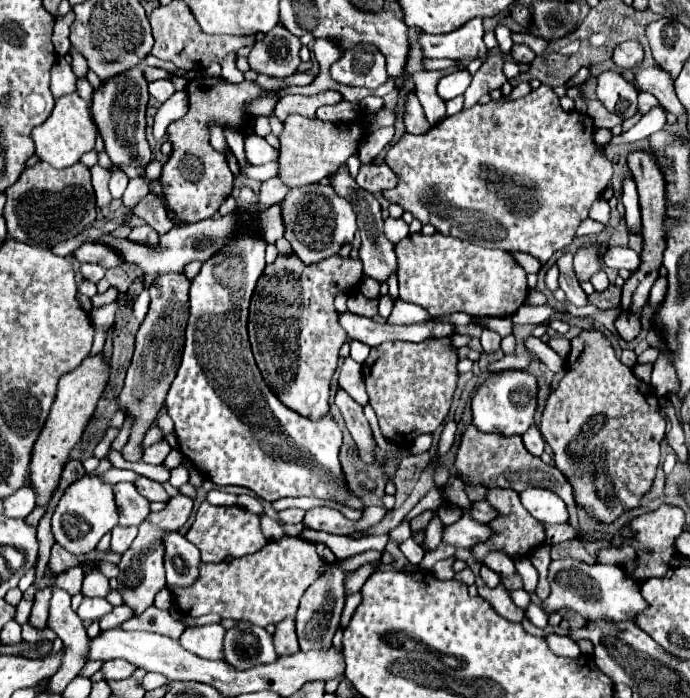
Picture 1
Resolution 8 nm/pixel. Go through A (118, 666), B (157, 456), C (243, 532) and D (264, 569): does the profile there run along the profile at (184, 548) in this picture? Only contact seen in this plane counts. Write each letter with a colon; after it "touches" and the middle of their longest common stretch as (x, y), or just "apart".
A: apart
B: apart
C: touches (195, 545)
D: touches (187, 584)

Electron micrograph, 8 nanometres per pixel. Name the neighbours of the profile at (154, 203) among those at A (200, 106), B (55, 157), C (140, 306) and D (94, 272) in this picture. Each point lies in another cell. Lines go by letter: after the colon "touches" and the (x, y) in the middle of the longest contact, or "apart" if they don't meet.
A: touches (164, 203)
B: apart
C: apart
D: apart

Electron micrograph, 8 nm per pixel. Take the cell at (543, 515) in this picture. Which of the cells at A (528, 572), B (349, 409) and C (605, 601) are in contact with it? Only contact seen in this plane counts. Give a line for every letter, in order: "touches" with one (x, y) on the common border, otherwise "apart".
A: apart
B: apart
C: apart

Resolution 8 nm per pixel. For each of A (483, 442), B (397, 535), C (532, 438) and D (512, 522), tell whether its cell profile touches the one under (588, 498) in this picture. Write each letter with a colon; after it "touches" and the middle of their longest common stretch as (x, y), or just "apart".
A: touches (568, 480)
B: apart
C: touches (541, 435)
D: apart

